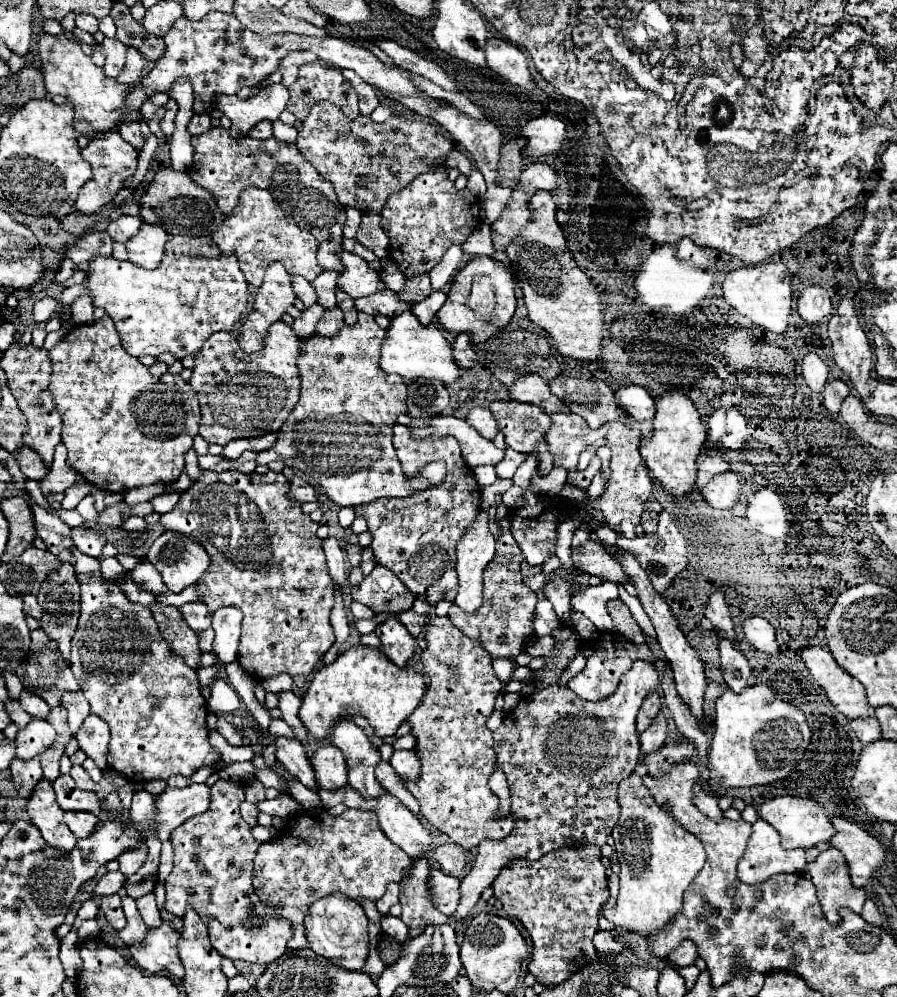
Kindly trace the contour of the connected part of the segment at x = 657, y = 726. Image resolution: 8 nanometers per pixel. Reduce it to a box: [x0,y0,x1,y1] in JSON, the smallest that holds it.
[640,715,666,753]

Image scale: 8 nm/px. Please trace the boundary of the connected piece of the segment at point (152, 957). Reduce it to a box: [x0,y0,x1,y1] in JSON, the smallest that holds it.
[130,921,184,979]

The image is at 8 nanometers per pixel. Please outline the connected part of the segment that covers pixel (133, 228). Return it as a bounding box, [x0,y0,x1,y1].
[108,215,144,243]

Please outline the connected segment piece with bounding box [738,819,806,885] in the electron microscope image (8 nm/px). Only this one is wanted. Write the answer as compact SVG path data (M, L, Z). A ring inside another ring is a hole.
M758 819L752 825L752 835L744 857L738 863L738 879L754 885L762 883L774 873L802 873L806 867L804 849L782 849L778 831Z

